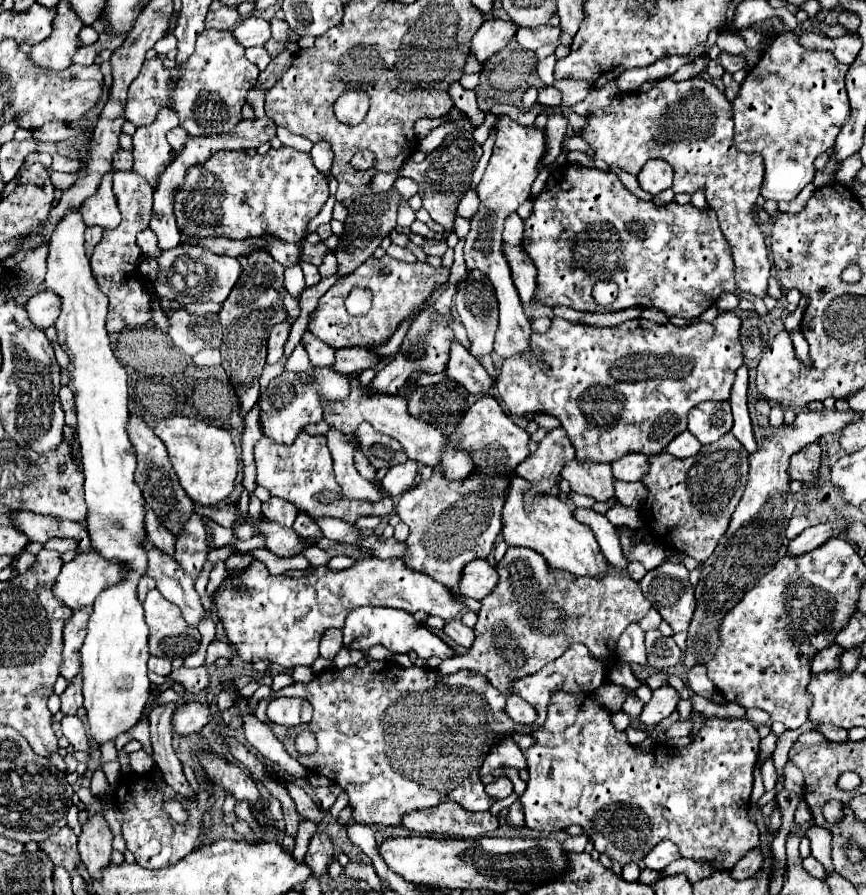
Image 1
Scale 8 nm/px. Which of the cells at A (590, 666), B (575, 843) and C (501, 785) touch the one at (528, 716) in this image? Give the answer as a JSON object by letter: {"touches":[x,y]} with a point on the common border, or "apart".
{"A":{"touches":[526,702]},"B":"apart","C":"apart"}

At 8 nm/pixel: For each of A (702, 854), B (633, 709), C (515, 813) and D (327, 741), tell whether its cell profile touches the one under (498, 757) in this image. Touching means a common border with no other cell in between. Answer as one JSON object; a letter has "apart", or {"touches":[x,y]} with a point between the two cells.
{"A":{"touches":[524,758]},"B":"apart","C":"apart","D":{"touches":[491,748]}}

